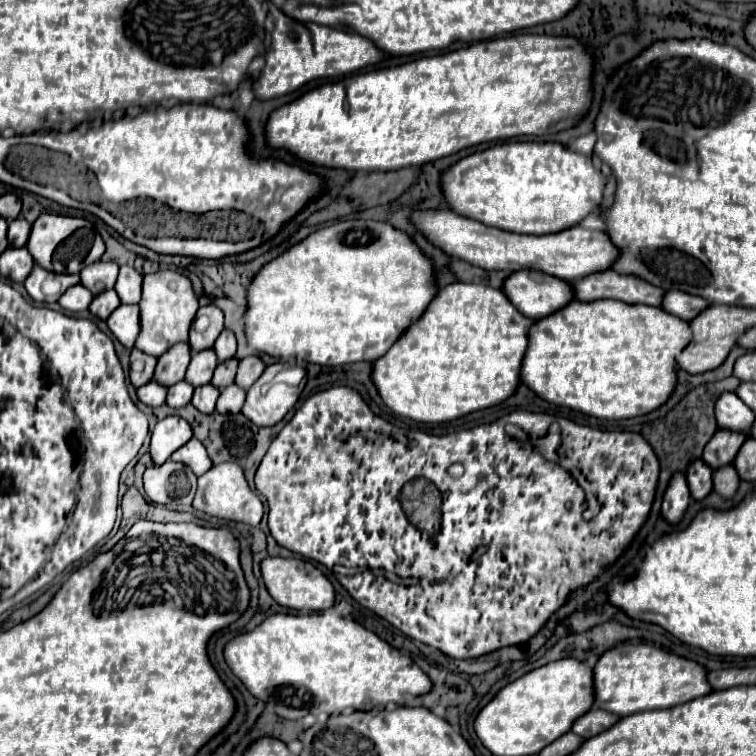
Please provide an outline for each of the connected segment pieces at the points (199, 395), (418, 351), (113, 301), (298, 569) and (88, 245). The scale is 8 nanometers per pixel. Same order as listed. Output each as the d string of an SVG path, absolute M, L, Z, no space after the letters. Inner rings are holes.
M201 385L201 387L197 387L195 389L195 393L193 393L193 407L197 409L197 411L201 411L201 413L213 413L215 411L215 401L217 401L217 397L219 397L219 391L217 391L217 387L213 389L213 385Z
M449 283L437 291L423 315L399 335L393 347L371 363L371 381L383 403L397 415L421 423L443 423L505 401L519 385L519 367L525 353L525 331L531 319L523 317L501 289L475 283Z
M109 289L109 291L97 295L97 297L91 301L89 311L91 311L95 317L99 317L99 319L105 321L105 319L119 307L119 303L121 303L121 301L119 301L117 293L115 293L113 289Z
M265 557L261 561L261 575L263 575L263 583L269 591L269 595L283 607L291 607L297 611L321 611L333 605L335 599L335 591L333 585L329 583L329 579L307 559L281 559L281 557Z
M43 213L37 217L37 221L31 227L27 251L31 253L35 265L43 267L45 271L61 273L61 275L77 275L83 267L95 263L105 253L105 245L101 235L93 229L93 223L87 219L77 217L65 217L65 215L53 215ZM79 231L81 231L81 249L79 249Z

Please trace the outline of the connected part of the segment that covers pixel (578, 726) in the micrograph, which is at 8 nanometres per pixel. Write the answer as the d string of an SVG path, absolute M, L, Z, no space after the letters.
M591 709L585 715L581 715L579 719L575 719L575 723L571 725L571 731L583 739L589 739L601 731L605 731L607 727L611 727L619 717L609 715L607 711L597 711Z

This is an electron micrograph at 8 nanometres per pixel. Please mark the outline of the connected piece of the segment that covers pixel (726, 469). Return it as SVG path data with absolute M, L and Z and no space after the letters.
M723 465L713 473L713 489L723 497L731 497L737 491L737 485L739 475L733 465Z

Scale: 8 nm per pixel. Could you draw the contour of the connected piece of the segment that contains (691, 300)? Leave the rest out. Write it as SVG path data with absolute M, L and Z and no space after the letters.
M667 291L661 301L661 309L665 309L671 315L677 315L679 319L685 319L685 321L699 315L701 309L705 309L707 305L709 303L705 299L683 293L683 291Z

